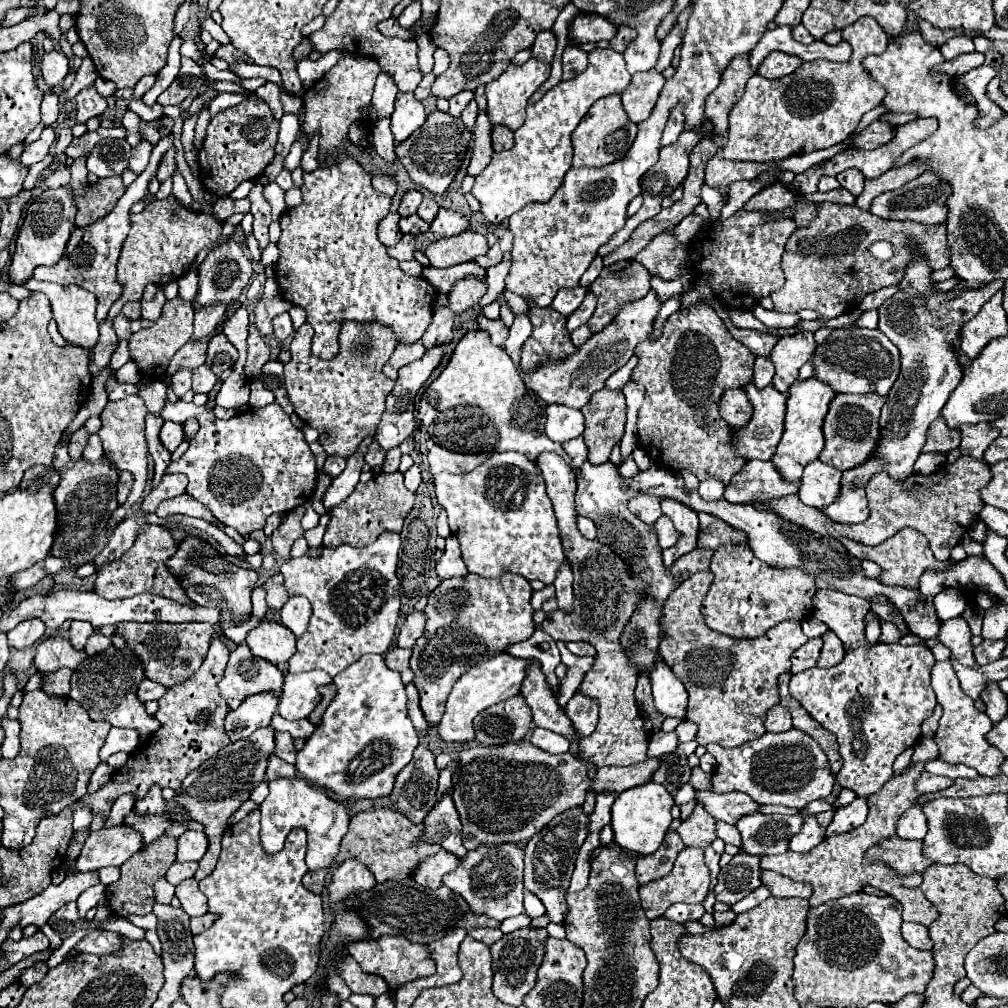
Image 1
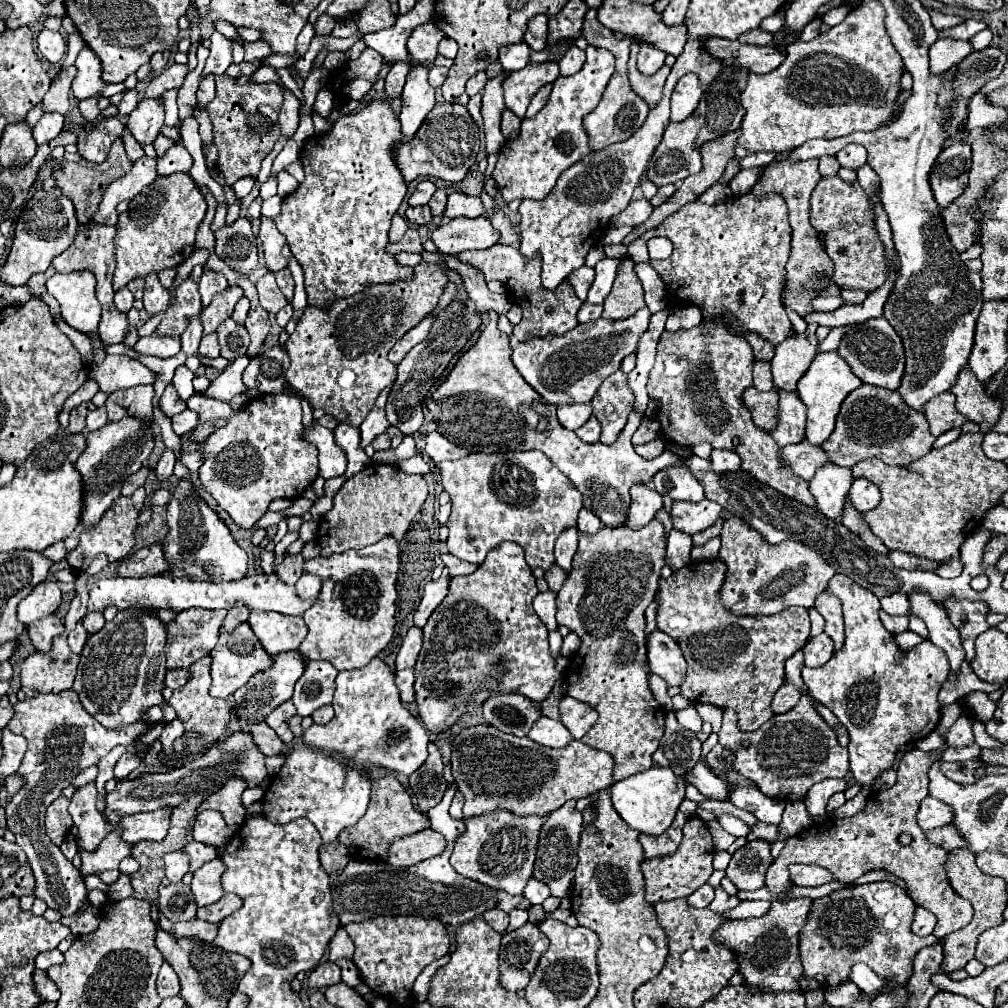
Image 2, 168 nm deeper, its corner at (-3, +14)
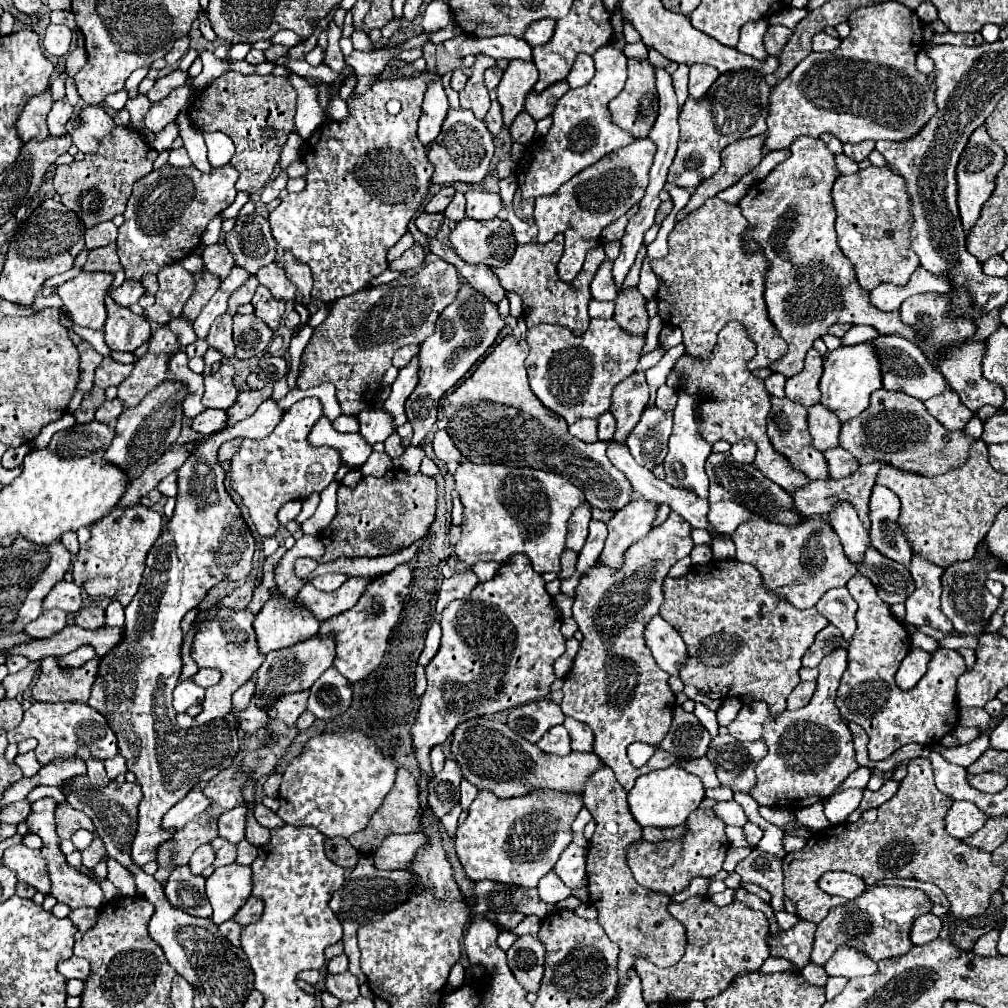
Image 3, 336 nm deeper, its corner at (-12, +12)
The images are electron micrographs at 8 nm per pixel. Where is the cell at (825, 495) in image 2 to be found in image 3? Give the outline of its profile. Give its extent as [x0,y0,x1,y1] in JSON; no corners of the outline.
[828,501,870,563]

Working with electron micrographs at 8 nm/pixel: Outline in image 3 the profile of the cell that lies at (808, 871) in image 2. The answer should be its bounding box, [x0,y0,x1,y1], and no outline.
[818,871,866,899]

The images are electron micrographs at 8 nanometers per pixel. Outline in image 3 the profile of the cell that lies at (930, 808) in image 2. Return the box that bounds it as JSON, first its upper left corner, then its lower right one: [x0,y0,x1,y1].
[946,801,986,839]

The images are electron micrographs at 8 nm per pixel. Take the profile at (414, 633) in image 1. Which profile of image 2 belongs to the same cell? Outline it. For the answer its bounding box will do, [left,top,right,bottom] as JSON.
[413,577,451,627]

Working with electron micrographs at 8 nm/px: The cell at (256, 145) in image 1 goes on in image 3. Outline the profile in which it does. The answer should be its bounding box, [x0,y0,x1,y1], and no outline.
[190,71,296,193]

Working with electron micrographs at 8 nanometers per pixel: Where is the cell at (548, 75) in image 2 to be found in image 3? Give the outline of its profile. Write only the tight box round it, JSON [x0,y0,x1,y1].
[524,81,570,121]

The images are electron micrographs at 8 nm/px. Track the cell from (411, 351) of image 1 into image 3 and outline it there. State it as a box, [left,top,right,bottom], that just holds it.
[392,345,420,369]

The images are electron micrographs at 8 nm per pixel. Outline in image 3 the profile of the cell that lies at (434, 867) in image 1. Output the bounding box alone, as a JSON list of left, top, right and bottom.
[374,833,428,869]

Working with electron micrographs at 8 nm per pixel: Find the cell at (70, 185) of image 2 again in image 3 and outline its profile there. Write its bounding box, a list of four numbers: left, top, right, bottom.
[54,127,152,227]

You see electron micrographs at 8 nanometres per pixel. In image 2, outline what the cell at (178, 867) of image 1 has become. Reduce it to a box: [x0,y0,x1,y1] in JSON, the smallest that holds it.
[183,841,217,871]

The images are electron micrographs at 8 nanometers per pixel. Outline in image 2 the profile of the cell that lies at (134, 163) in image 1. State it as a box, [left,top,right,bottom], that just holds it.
[127,99,165,143]

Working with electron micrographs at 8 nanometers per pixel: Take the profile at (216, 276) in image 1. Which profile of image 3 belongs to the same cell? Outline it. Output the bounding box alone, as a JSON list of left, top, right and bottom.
[226,213,276,275]

